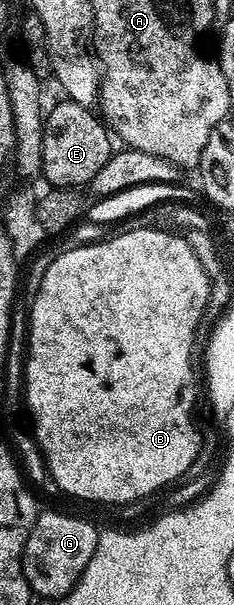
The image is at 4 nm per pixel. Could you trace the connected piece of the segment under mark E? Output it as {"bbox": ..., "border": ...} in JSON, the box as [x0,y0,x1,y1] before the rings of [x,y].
{"bbox":[42,101,112,188],"border":[[[61,101],[47,110],[42,124],[42,174],[51,188],[85,188],[104,169],[112,154],[111,132],[91,108]]]}

